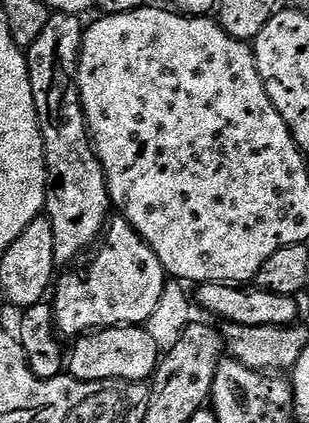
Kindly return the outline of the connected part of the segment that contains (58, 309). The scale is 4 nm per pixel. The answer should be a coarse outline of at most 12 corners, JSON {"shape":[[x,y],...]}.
{"shape":[[126,218],[109,220],[88,277],[61,276],[54,328],[76,339],[143,326],[162,263]]}

